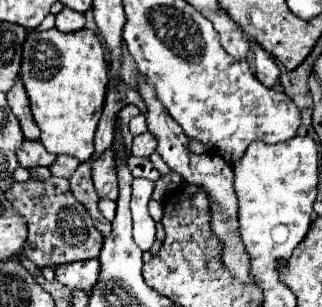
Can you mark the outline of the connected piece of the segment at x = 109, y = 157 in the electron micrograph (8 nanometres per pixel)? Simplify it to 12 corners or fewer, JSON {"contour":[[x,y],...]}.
{"contour":[[105,149],[91,165],[99,197],[117,199],[113,149]]}

